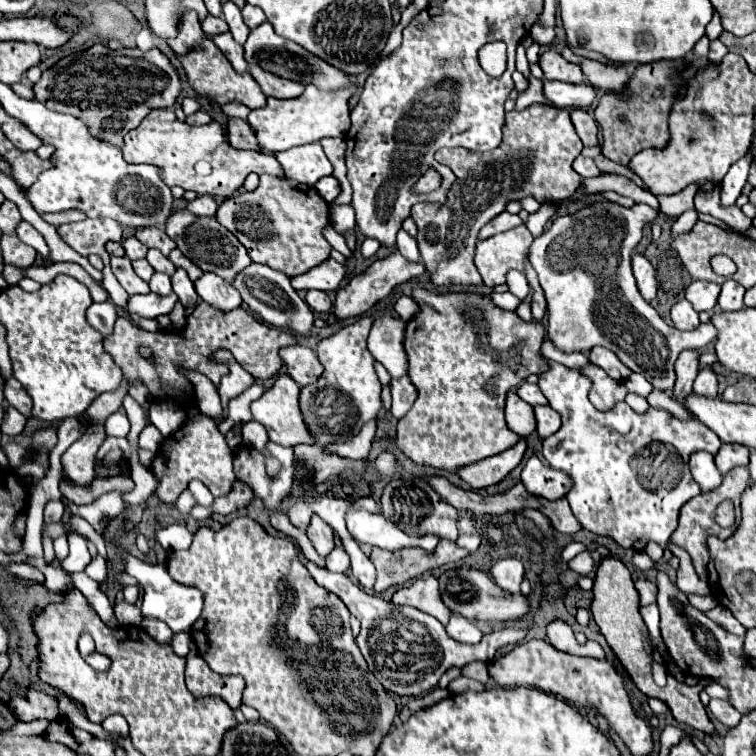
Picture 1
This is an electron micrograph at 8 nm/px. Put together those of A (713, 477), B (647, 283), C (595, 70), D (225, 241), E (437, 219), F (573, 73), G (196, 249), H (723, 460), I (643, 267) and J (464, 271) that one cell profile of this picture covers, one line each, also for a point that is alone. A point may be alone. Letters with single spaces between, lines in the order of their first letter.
A
B I
C
D G
E J
F
H

